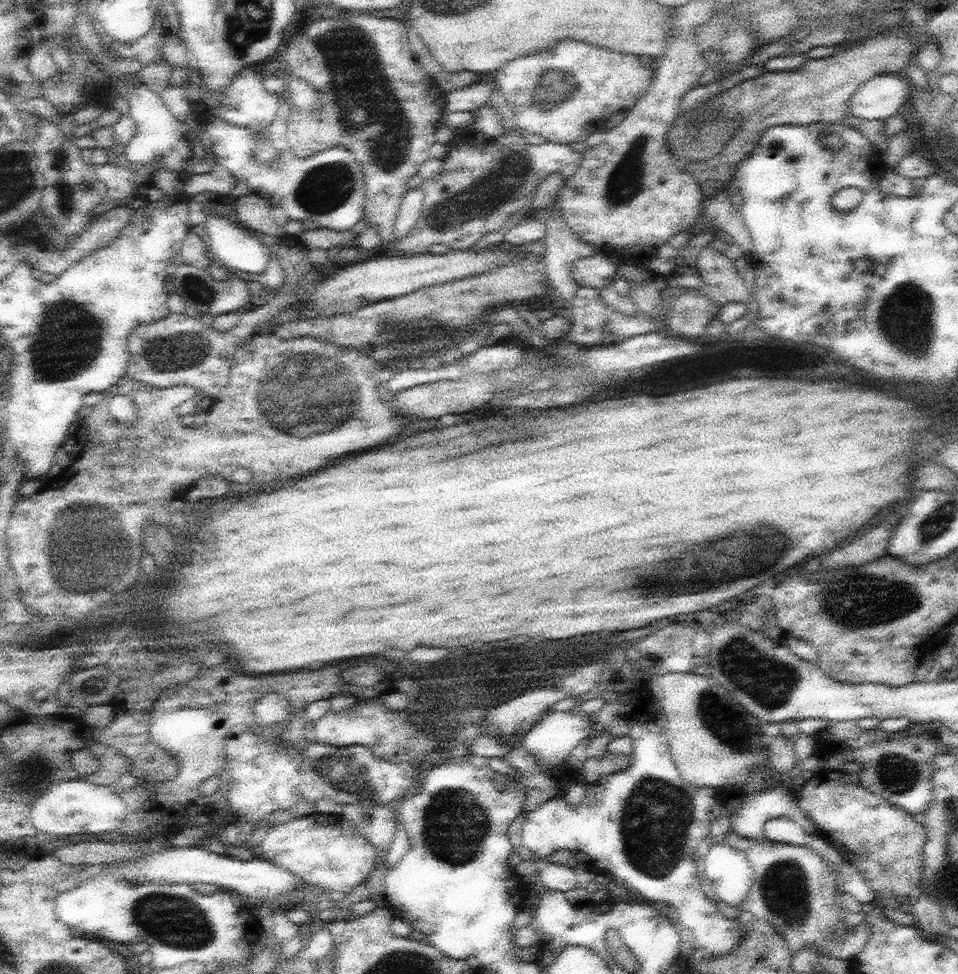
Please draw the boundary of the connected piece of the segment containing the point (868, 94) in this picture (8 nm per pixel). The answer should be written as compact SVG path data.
M886 74L866 81L850 99L851 114L864 120L887 120L909 100L912 83L905 74Z

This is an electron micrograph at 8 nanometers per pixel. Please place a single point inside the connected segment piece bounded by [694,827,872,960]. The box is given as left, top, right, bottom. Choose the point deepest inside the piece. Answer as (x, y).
(794, 890)

